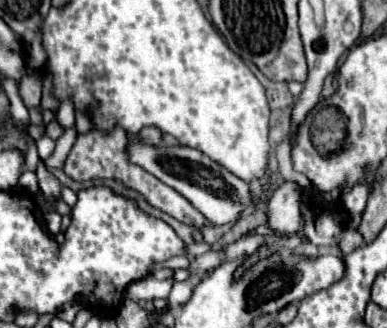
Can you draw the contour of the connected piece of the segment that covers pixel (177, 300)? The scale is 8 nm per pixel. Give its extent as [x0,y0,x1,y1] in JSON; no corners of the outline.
[168,274,202,308]

